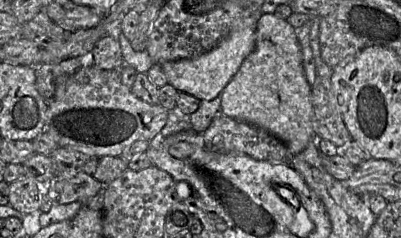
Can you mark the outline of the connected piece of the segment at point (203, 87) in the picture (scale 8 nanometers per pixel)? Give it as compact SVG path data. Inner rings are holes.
M258 17L242 18L212 50L194 58L162 62L161 67L168 83L179 92L186 92L199 100L211 100L217 97L253 50L257 22Z

